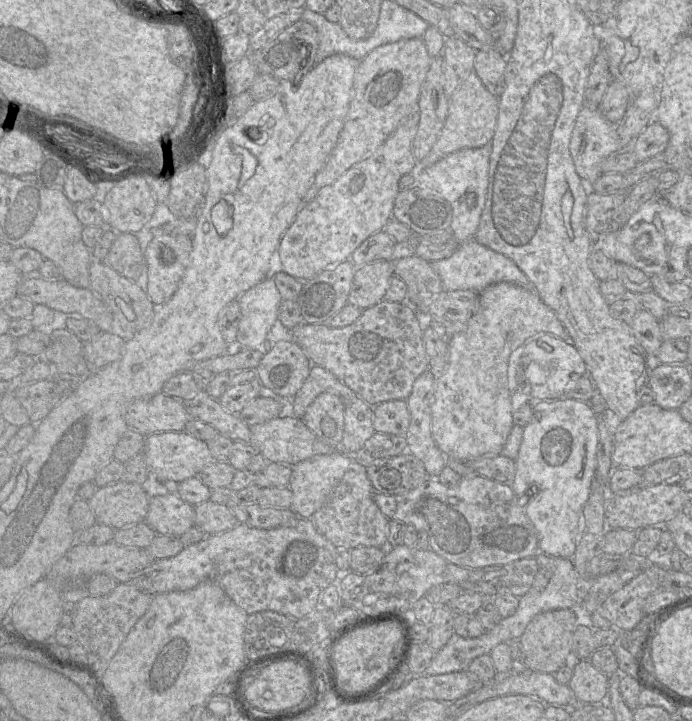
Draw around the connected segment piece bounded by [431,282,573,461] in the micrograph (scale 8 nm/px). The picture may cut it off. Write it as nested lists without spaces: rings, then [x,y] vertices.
[[[500,282],[496,284],[492,284],[485,288],[483,291],[479,293],[479,307],[474,316],[470,319],[467,328],[459,333],[456,333],[452,337],[448,339],[448,347],[449,347],[449,359],[447,363],[447,367],[444,373],[439,377],[439,379],[435,380],[435,390],[434,397],[431,405],[431,413],[432,413],[432,422],[431,422],[431,431],[433,439],[438,446],[438,448],[450,457],[450,459],[455,459],[458,461],[473,461],[476,459],[482,459],[485,457],[497,456],[500,455],[506,440],[510,434],[511,429],[514,426],[513,423],[513,410],[519,408],[524,404],[531,404],[533,407],[534,401],[530,397],[531,392],[531,382],[528,380],[524,373],[524,380],[520,377],[520,371],[518,371],[517,378],[517,392],[511,392],[508,385],[508,362],[510,355],[513,351],[515,351],[518,347],[524,344],[529,338],[533,337],[538,333],[546,333],[553,334],[556,337],[559,337],[565,340],[568,343],[572,343],[572,339],[563,325],[563,323],[559,320],[554,310],[552,310],[549,306],[547,306],[536,291],[533,289],[526,289],[519,285],[509,283],[509,282]]]

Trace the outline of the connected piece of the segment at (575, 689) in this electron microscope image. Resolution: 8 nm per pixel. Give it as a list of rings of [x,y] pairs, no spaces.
[[[580,660],[573,669],[568,683],[579,704],[599,702],[608,692],[609,678],[590,661]]]

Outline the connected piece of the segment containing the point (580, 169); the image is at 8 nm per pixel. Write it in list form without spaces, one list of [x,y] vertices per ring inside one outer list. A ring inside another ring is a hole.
[[[583,106],[576,118],[575,126],[572,131],[570,144],[569,144],[569,151],[575,165],[575,169],[579,177],[587,184],[591,185],[602,175],[601,165],[603,161],[613,154],[614,152],[619,151],[625,146],[630,145],[623,145],[618,132],[617,132],[617,124],[608,121],[599,109],[592,109],[586,106]]]

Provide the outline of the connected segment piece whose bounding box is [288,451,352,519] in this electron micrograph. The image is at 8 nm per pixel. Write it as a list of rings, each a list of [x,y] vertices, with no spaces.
[[[332,451],[293,465],[288,487],[293,493],[291,509],[294,513],[308,519],[317,512],[351,463],[352,456]]]

